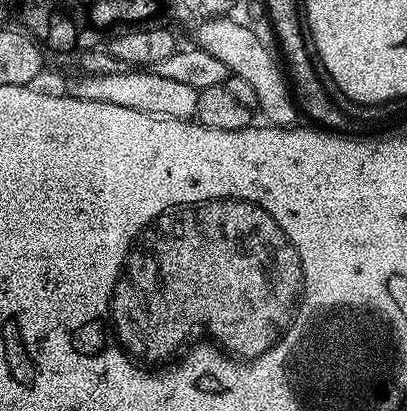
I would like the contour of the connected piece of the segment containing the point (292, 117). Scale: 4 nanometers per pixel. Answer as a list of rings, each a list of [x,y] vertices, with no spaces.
[[[216,18],[204,20],[195,32],[198,47],[204,48],[213,58],[225,62],[228,73],[237,78],[245,78],[253,90],[257,90],[257,108],[263,111],[268,125],[277,128],[289,128],[300,119],[301,113],[296,105],[292,89],[289,87],[288,77],[281,67],[280,61],[271,54],[271,48],[261,42],[254,27],[238,24],[231,18]]]

